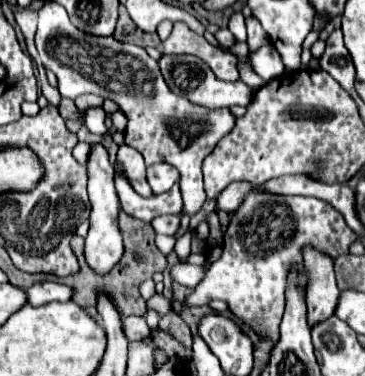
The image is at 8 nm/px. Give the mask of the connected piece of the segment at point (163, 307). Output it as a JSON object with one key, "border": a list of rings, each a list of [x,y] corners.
{"border":[[[154,295],[152,299],[148,299],[148,301],[146,301],[148,311],[150,311],[150,309],[154,309],[160,317],[162,317],[162,315],[166,315],[168,311],[172,311],[172,303],[174,303],[174,301],[172,301],[172,299],[166,299],[164,295]]]}

